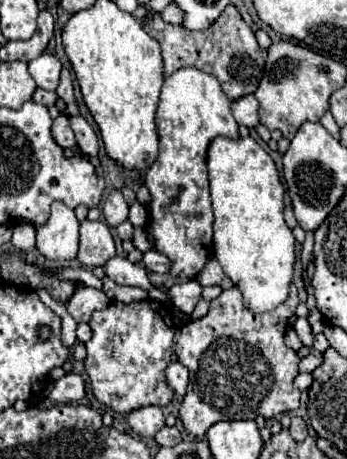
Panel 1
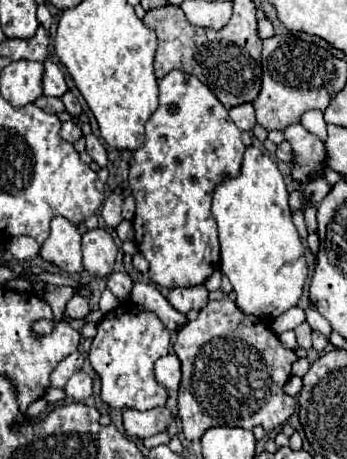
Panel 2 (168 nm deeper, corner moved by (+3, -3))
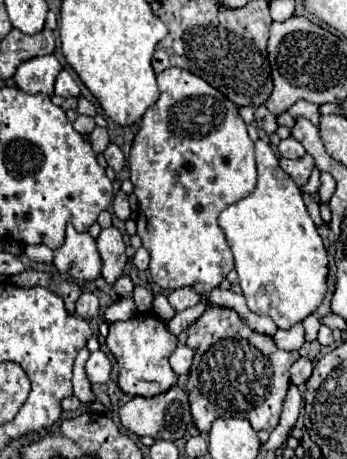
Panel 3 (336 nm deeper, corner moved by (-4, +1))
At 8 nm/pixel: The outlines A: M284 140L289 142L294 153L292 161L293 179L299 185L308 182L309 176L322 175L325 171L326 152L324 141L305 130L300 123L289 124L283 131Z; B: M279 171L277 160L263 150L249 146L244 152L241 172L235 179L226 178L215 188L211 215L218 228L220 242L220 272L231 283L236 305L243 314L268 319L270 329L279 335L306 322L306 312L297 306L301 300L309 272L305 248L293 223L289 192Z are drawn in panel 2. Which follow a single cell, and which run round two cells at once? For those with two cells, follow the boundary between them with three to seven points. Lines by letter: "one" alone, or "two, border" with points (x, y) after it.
A: one
B: two, border (296, 306), (290, 307), (269, 320)

